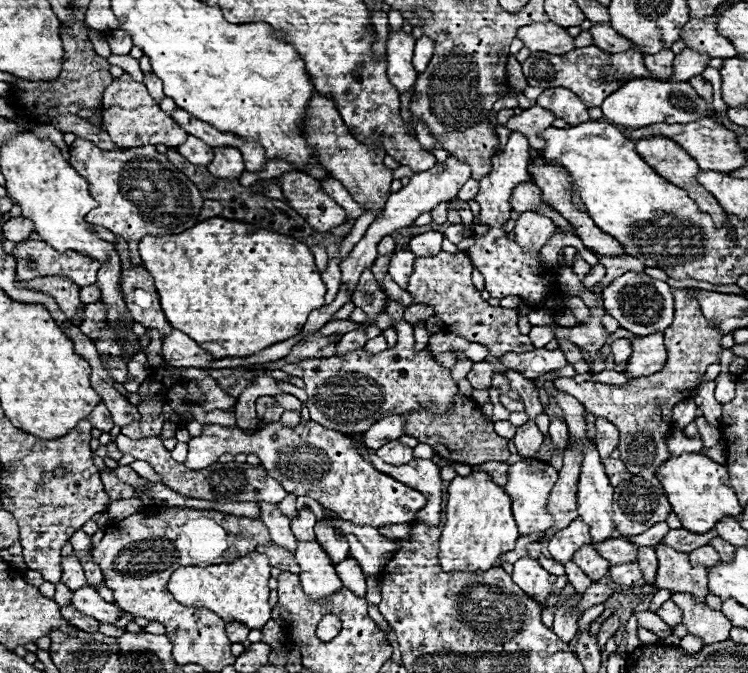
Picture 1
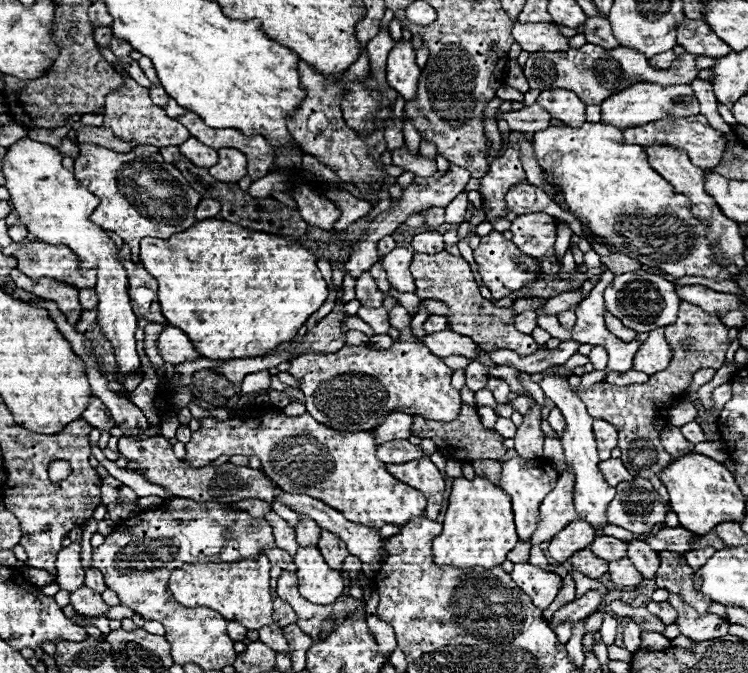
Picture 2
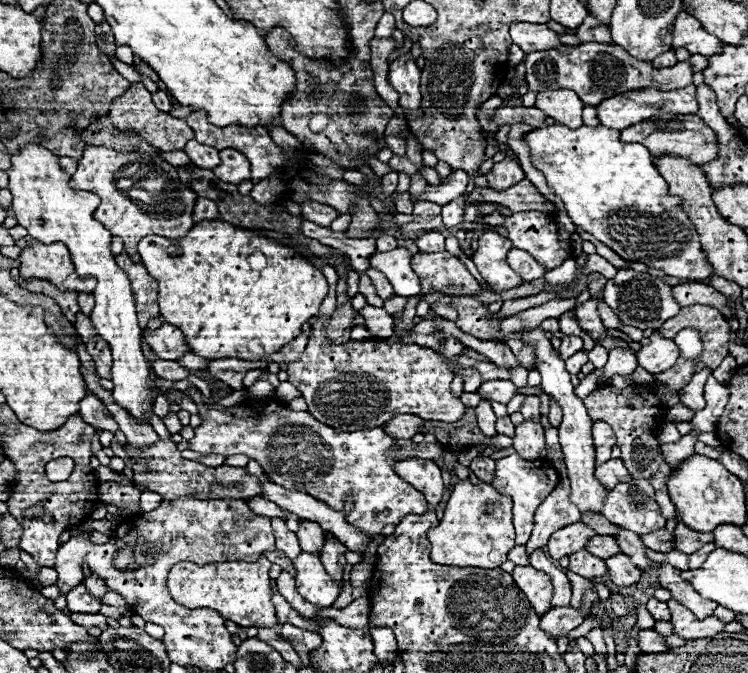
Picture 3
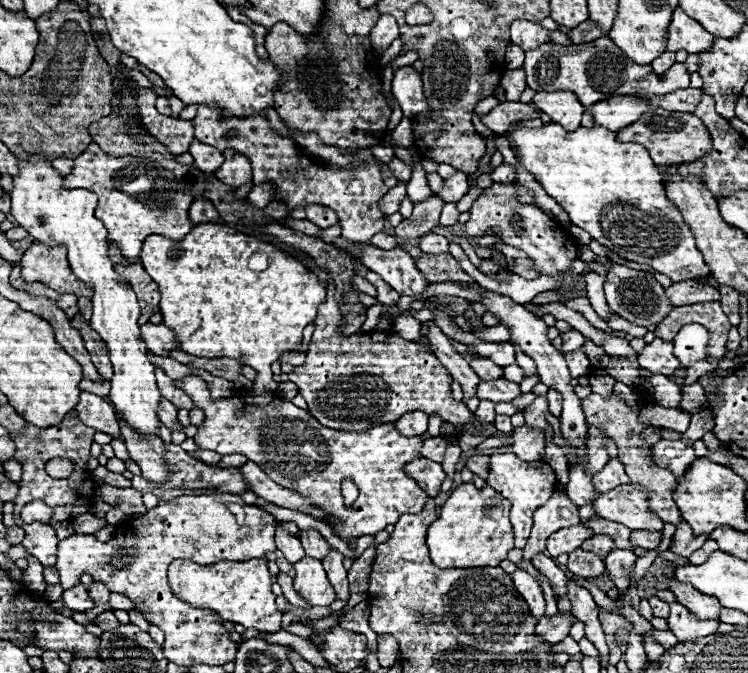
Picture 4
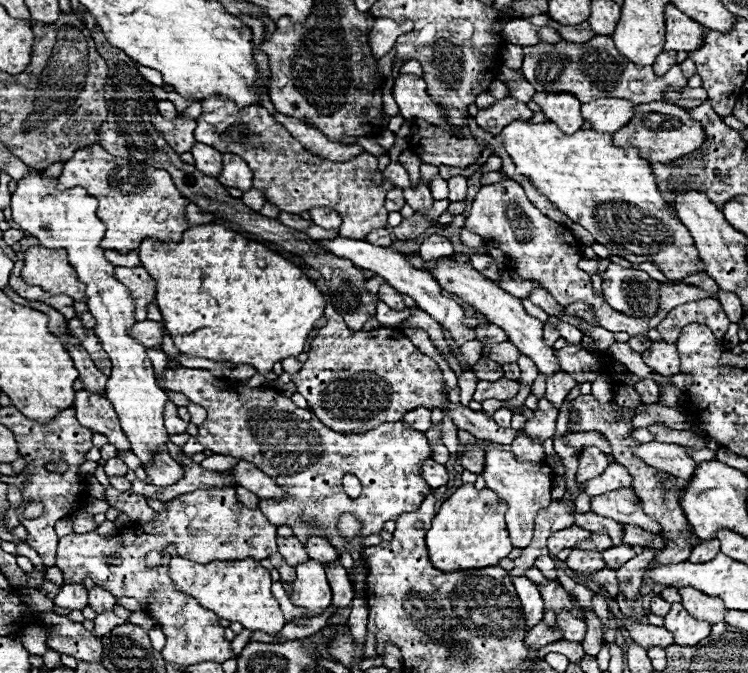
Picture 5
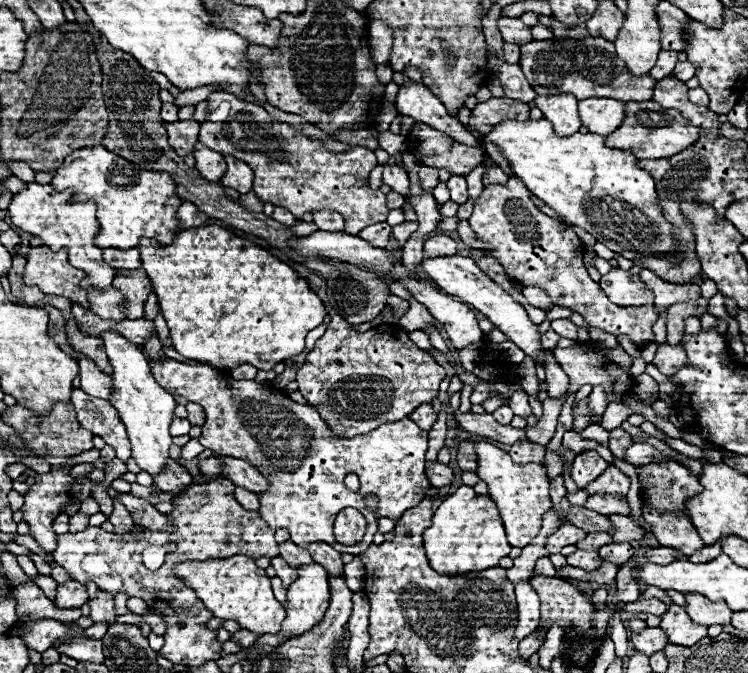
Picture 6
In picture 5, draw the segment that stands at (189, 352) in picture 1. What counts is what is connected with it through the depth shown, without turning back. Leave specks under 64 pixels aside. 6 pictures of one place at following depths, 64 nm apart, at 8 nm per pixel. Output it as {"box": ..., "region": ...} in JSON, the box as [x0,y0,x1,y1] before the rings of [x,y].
{"box":[128,320,162,348],"region":[[[142,320],[142,322],[136,322],[132,324],[132,328],[128,330],[128,334],[142,342],[146,348],[150,346],[160,346],[162,344],[162,328],[158,322],[154,320]]]}

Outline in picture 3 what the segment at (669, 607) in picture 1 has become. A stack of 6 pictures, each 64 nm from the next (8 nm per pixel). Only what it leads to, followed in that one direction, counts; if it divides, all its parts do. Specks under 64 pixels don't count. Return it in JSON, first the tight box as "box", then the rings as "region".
{"box":[646,598,670,620],"region":[[[652,598],[652,600],[648,600],[648,602],[646,602],[646,606],[648,606],[650,614],[652,614],[656,620],[668,620],[668,616],[670,616],[670,610],[668,610],[666,602],[660,602],[660,600]]]}

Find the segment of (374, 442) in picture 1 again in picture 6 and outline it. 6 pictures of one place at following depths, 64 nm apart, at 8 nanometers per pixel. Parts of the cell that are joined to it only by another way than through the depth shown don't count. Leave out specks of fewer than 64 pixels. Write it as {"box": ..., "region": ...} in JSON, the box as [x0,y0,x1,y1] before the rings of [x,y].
{"box":[408,404,438,430],"region":[[[424,404],[424,406],[420,406],[420,408],[416,408],[416,412],[412,412],[412,416],[408,416],[410,420],[414,420],[422,430],[432,430],[432,426],[434,426],[434,422],[436,422],[436,418],[438,418],[438,414],[434,412],[434,408],[432,408],[432,404]]]}

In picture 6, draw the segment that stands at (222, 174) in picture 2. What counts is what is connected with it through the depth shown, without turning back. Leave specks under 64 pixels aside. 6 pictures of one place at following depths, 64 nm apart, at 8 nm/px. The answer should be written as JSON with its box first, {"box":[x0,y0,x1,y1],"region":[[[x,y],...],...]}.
{"box":[220,156,254,194],"region":[[[228,156],[226,162],[228,162],[228,170],[222,176],[220,184],[224,188],[234,188],[240,194],[248,194],[252,190],[252,182],[254,182],[254,172],[250,170],[250,166],[238,158],[232,158],[232,156]]]}

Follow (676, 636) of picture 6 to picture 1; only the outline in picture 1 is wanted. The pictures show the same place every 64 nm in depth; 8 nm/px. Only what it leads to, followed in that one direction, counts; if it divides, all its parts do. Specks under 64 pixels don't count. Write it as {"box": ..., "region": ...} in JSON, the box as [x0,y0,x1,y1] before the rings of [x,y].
{"box":[670,594,732,644],"region":[[[672,594],[670,600],[676,606],[680,606],[680,610],[682,610],[682,624],[686,626],[688,634],[700,638],[704,644],[722,642],[722,640],[728,638],[728,632],[730,632],[732,624],[722,612],[710,610],[704,604],[696,604],[690,596]]]}

